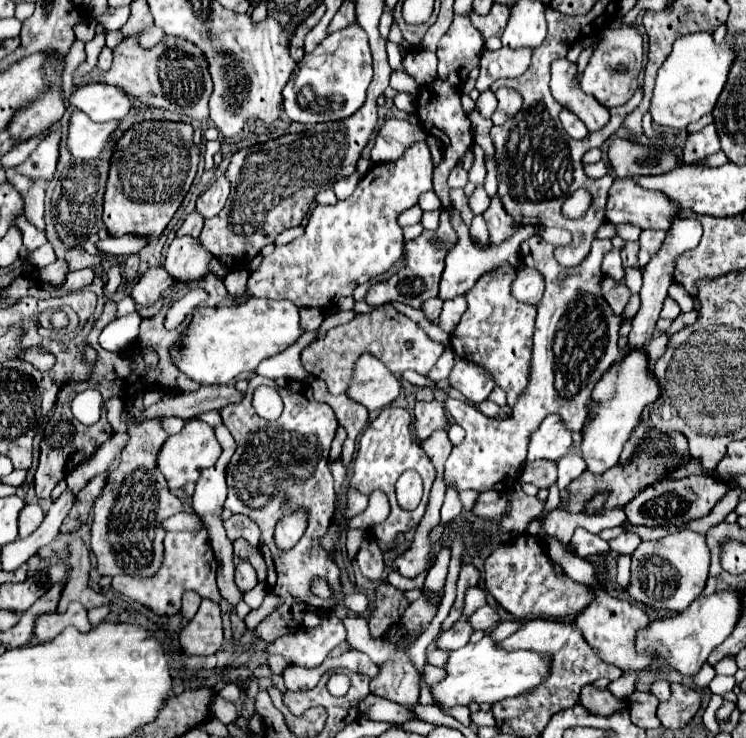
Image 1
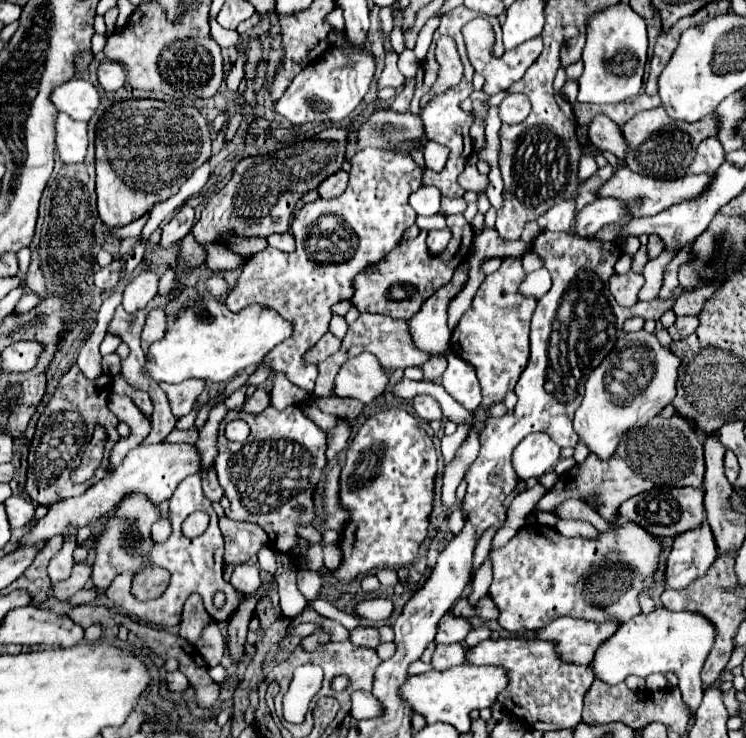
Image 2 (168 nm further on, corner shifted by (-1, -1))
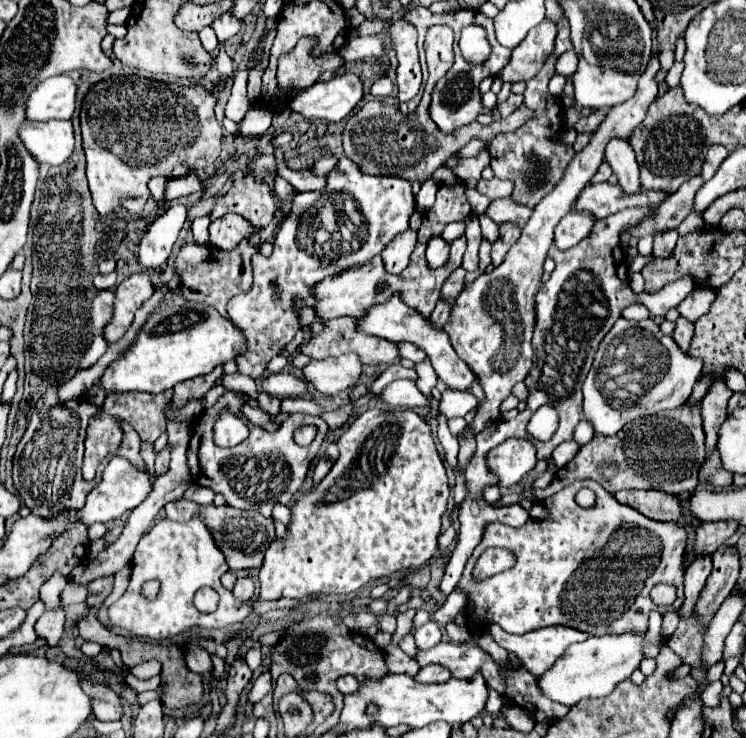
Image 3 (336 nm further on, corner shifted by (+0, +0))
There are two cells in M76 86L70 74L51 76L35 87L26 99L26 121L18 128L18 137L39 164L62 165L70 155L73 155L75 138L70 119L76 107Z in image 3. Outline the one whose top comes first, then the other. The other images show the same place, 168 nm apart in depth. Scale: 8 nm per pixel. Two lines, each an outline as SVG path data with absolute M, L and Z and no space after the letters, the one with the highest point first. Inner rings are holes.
M70 74L44 79L26 99L26 120L70 120L76 107L76 86Z
M26 120L18 128L18 137L39 164L58 166L73 155L75 138L72 125L72 120Z

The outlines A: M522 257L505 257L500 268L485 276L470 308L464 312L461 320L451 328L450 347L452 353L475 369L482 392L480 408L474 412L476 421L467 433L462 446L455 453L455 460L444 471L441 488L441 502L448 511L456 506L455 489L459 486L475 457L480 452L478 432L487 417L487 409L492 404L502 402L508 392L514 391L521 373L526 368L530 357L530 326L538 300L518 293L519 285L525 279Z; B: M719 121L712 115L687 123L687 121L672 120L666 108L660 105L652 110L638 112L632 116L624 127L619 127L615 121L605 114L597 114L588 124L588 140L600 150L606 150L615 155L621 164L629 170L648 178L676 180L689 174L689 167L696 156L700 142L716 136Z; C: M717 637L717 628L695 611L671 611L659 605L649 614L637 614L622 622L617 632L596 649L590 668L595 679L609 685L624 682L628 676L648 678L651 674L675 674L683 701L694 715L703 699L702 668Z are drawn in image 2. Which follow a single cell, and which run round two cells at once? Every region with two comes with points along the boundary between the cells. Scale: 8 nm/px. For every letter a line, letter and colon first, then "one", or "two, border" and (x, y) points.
A: one
B: two, border (623, 128), (623, 139), (625, 141), (623, 163)
C: one

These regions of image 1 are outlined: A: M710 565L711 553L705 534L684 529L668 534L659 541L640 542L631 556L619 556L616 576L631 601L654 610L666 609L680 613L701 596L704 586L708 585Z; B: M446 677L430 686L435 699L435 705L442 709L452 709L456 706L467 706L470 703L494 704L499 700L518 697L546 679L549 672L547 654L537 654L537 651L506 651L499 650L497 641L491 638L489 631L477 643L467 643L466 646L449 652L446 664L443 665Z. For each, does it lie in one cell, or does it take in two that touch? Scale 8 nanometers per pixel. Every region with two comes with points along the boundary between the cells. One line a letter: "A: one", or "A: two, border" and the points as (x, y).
A: two, border (631, 556), (630, 581), (624, 591)
B: one

